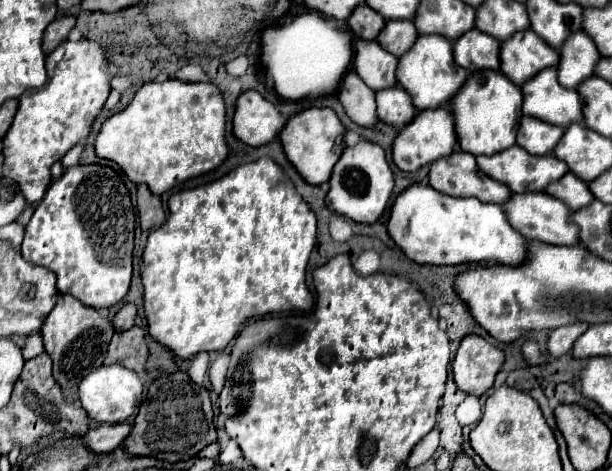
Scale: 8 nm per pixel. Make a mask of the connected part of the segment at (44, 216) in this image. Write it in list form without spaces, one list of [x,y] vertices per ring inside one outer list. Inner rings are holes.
[[[72,166],[54,180],[32,214],[22,256],[32,264],[50,268],[58,276],[58,292],[78,298],[90,308],[118,304],[132,278],[134,208],[124,180],[108,166]]]

